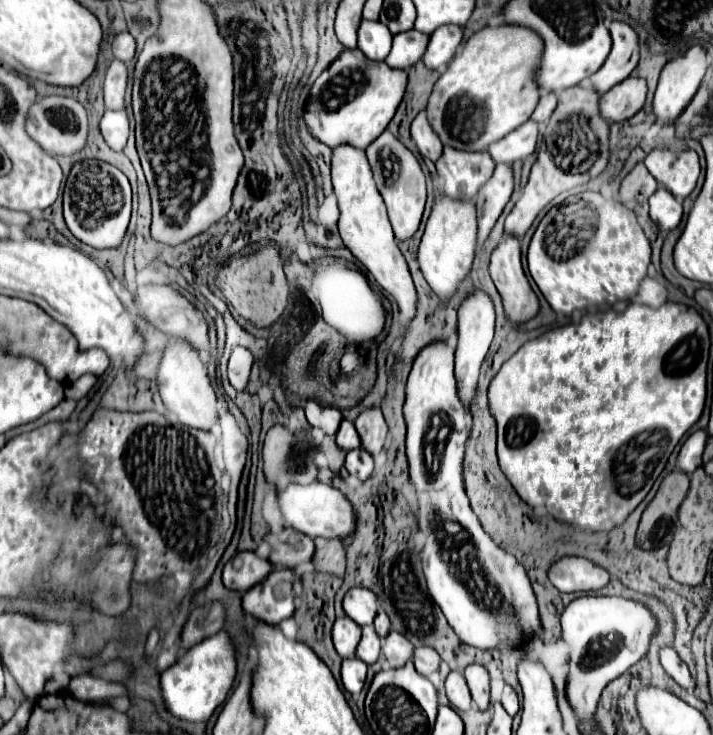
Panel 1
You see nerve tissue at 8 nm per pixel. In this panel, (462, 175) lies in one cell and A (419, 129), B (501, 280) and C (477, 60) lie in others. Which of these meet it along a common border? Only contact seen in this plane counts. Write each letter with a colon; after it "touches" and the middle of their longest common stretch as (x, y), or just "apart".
A: touches (440, 154)
B: apart
C: touches (465, 149)

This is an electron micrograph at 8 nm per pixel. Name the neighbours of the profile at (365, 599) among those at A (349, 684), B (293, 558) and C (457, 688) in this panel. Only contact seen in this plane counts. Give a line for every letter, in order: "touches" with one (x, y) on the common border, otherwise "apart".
A: apart
B: apart
C: apart

